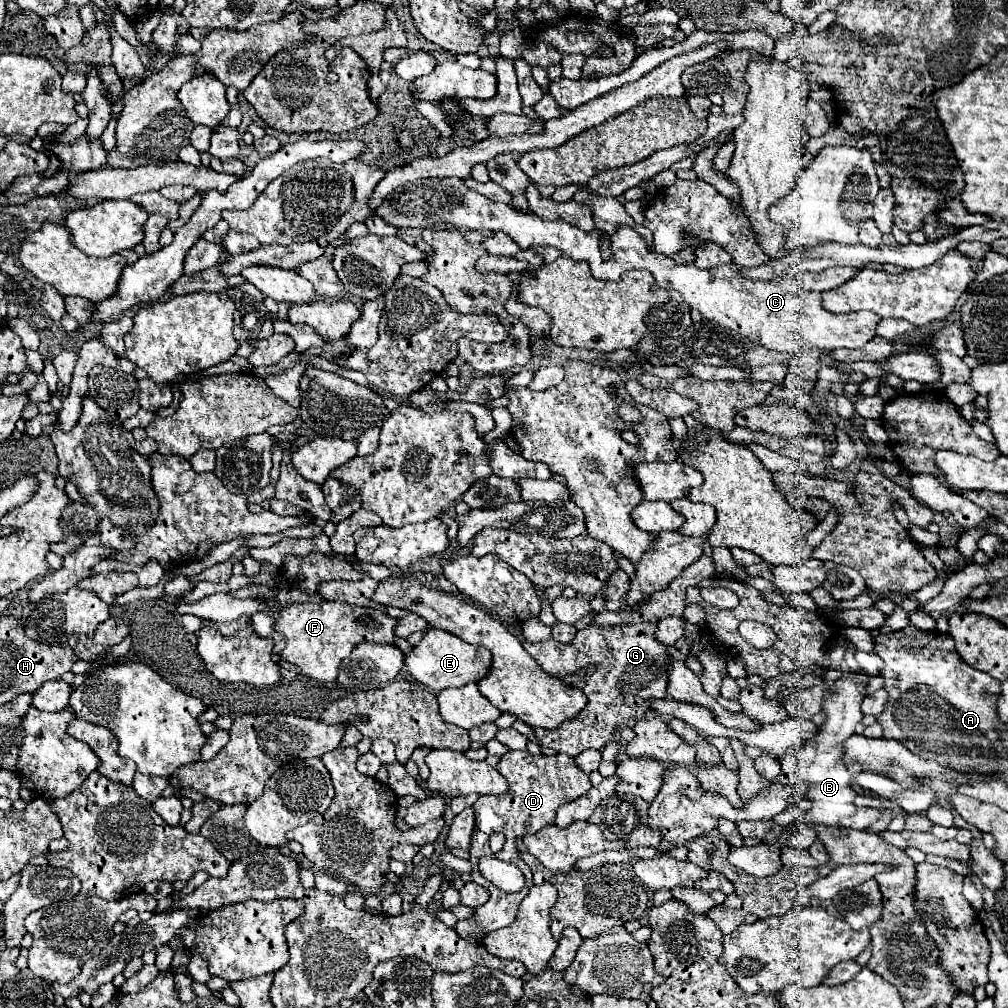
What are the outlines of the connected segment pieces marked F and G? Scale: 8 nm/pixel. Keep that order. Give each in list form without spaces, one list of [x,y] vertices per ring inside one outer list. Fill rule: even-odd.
[[[345,602],[285,606],[281,610],[275,630],[287,642],[285,650],[281,652],[281,658],[297,666],[301,674],[319,682],[335,682],[341,660],[347,658],[359,642],[377,642],[377,644],[395,642],[395,618],[377,608],[351,606]]]
[[[639,622],[639,624],[623,624],[623,626],[613,626],[613,628],[597,628],[597,626],[587,626],[585,630],[579,630],[579,634],[573,638],[571,644],[561,644],[555,642],[553,638],[545,640],[545,642],[525,642],[523,648],[539,662],[539,666],[553,674],[553,676],[567,676],[567,674],[575,674],[577,670],[595,664],[597,670],[583,678],[577,688],[581,688],[587,696],[587,706],[583,710],[583,714],[575,716],[573,720],[563,722],[563,726],[555,728],[555,730],[535,730],[539,744],[553,748],[555,752],[565,752],[569,756],[579,756],[581,752],[589,750],[589,748],[597,748],[601,750],[613,736],[613,732],[617,732],[619,726],[623,726],[629,720],[639,720],[647,710],[647,698],[665,698],[667,692],[667,650],[663,644],[659,644],[653,634],[655,634],[657,624],[655,622]]]

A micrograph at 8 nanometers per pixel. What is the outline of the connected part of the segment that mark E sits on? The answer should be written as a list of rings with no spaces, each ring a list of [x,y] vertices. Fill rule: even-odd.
[[[427,630],[423,640],[413,648],[411,654],[405,656],[407,672],[421,684],[425,684],[433,692],[441,692],[451,686],[465,686],[467,682],[479,682],[491,670],[491,652],[479,646],[471,646],[455,634],[447,634],[447,630]]]

